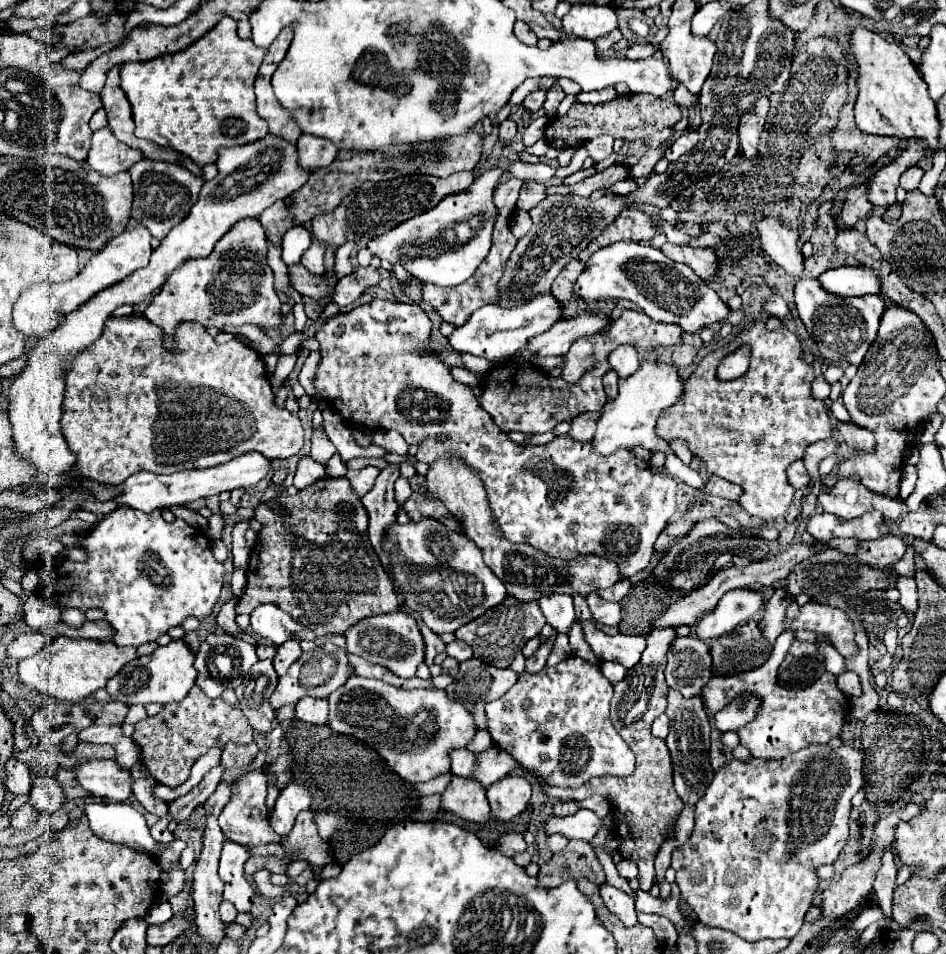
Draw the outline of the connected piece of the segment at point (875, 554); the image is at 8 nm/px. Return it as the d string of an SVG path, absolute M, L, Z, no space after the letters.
M886 534L878 540L862 542L856 556L858 560L862 560L862 564L870 564L874 568L886 568L898 562L904 556L904 552L906 552L906 542L900 536Z

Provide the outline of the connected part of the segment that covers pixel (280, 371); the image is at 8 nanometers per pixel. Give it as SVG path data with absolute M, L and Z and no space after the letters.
M278 354L278 364L276 364L276 370L274 370L274 376L272 376L272 384L276 382L282 382L284 378L288 378L288 374L294 370L296 366L296 354Z

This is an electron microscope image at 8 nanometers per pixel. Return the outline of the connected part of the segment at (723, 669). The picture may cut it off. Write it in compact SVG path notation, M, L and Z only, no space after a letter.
M748 620L734 632L714 640L710 654L714 660L714 672L734 674L748 672L762 666L772 652L772 644L762 636L756 620Z

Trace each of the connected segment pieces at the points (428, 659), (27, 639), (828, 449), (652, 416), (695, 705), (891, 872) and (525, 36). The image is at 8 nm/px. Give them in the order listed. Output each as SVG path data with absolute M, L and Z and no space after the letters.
M404 602L400 604L400 610L412 614L412 618L418 622L418 626L420 626L420 630L422 630L422 636L424 636L424 644L426 644L426 650L424 650L424 662L430 666L430 664L434 662L434 656L440 654L440 652L444 652L444 642L442 642L442 640L438 638L438 634L434 634L434 632L422 622L422 618L418 618L416 612L414 612L412 608L408 608Z
M30 632L30 634L20 634L10 646L8 646L8 656L14 660L28 658L30 654L38 654L44 646L48 644L48 636L42 632Z
M830 436L826 440L820 440L820 442L814 442L808 450L806 450L806 456L804 456L804 464L806 464L806 470L808 474L812 476L812 482L808 486L808 490L814 490L814 492L820 492L820 474L818 474L818 464L822 458L826 458L828 454L836 452L840 446L840 440Z
M644 362L638 368L638 372L634 376L630 376L630 380L620 382L618 398L604 406L604 412L602 412L602 418L598 420L596 436L592 442L594 452L598 452L602 456L610 456L610 452L614 452L618 448L634 450L634 446L644 446L654 452L662 451L666 454L664 467L668 474L693 485L693 488L697 490L703 490L705 485L699 473L683 464L669 445L662 438L658 438L654 432L656 420L662 414L662 410L668 408L670 404L678 402L678 396L682 396L682 384L684 384L684 380L678 376L674 366L666 366L666 364L658 364L658 362Z
M670 688L666 714L670 718L670 734L666 738L666 744L670 748L672 766L674 766L674 788L676 788L678 796L684 802L684 810L682 810L682 814L680 814L676 826L674 826L674 840L666 840L660 846L658 854L656 854L656 860L654 860L654 868L656 868L654 882L662 882L664 880L664 872L670 866L672 852L688 842L688 838L692 834L692 828L694 828L694 806L706 794L706 788L710 786L710 782L714 778L714 770L710 766L710 722L708 722L708 716L704 712L702 698L700 696L682 698L682 694L678 690Z
M886 850L882 856L882 868L874 880L874 894L886 918L892 918L892 892L894 892L896 874L898 874L898 866L894 862L892 850Z
M516 20L516 26L514 26L514 32L516 32L518 40L522 40L524 44L528 44L528 46L536 46L538 38L536 38L536 34L534 34L534 32L530 30L530 26L528 26L528 24L524 24L524 22Z

